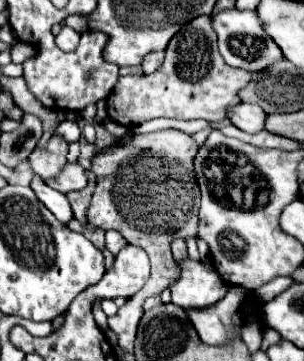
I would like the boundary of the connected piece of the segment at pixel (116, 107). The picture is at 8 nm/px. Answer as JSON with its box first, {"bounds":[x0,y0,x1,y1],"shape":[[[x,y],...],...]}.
{"bounds":[107,16,251,128],"shape":[[[199,16],[185,24],[165,52],[163,66],[151,76],[123,76],[117,80],[107,98],[107,114],[113,122],[127,128],[161,116],[221,122],[227,118],[227,108],[241,104],[239,90],[251,82],[251,74],[225,64],[217,48],[217,32],[211,24],[211,16]]]}

